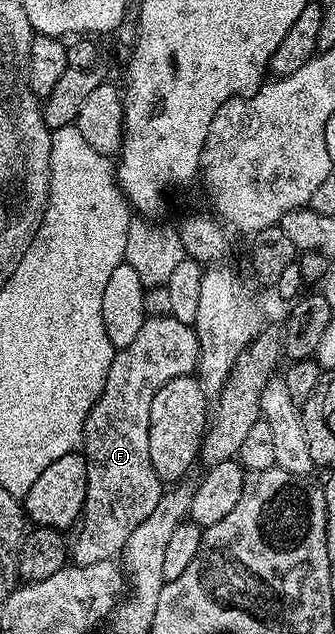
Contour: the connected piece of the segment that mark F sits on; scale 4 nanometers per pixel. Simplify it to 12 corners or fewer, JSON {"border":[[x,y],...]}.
{"border":[[150,315],[115,350],[82,430],[77,566],[121,556],[164,484],[152,397],[198,338]]}

